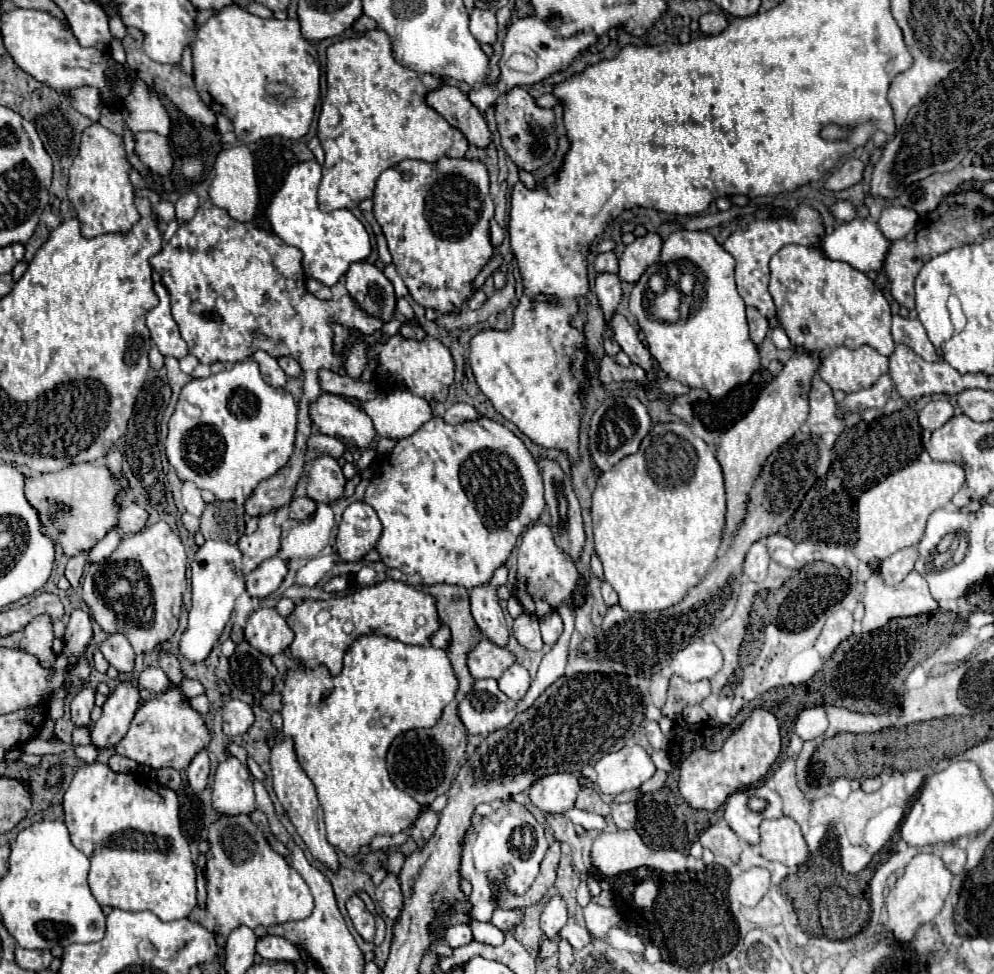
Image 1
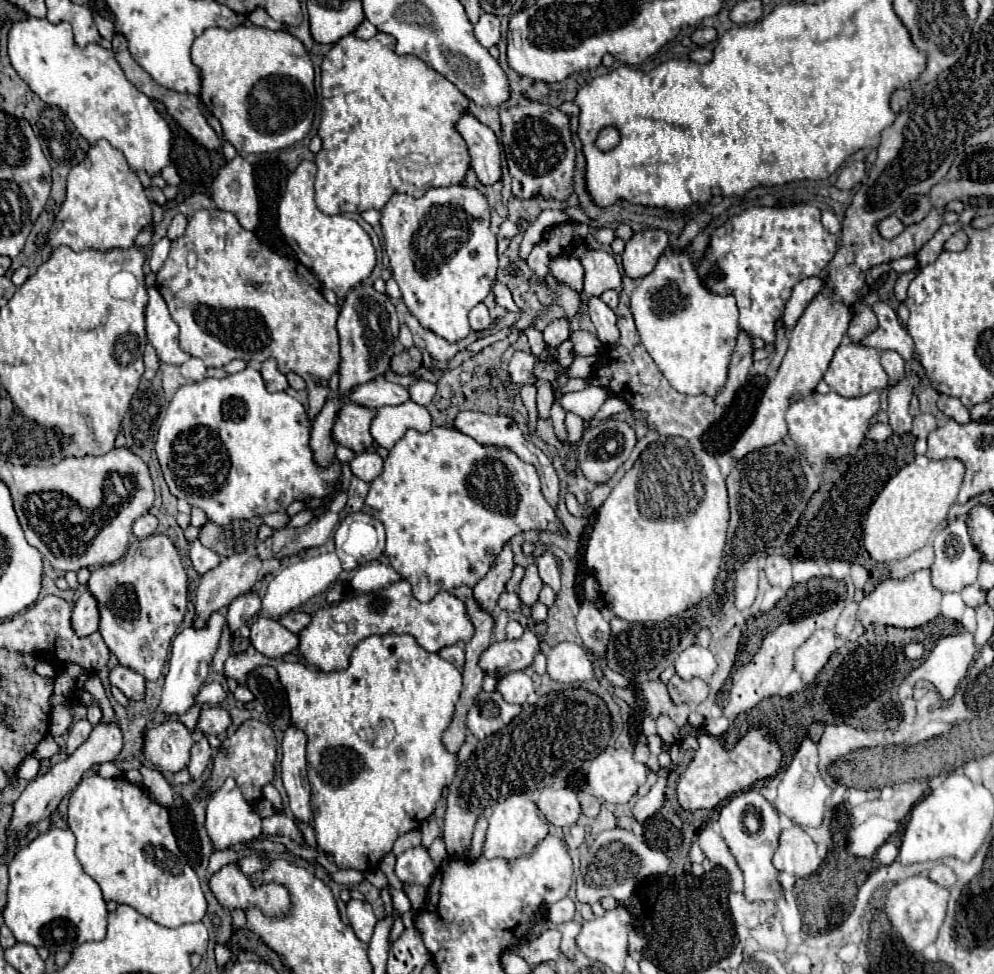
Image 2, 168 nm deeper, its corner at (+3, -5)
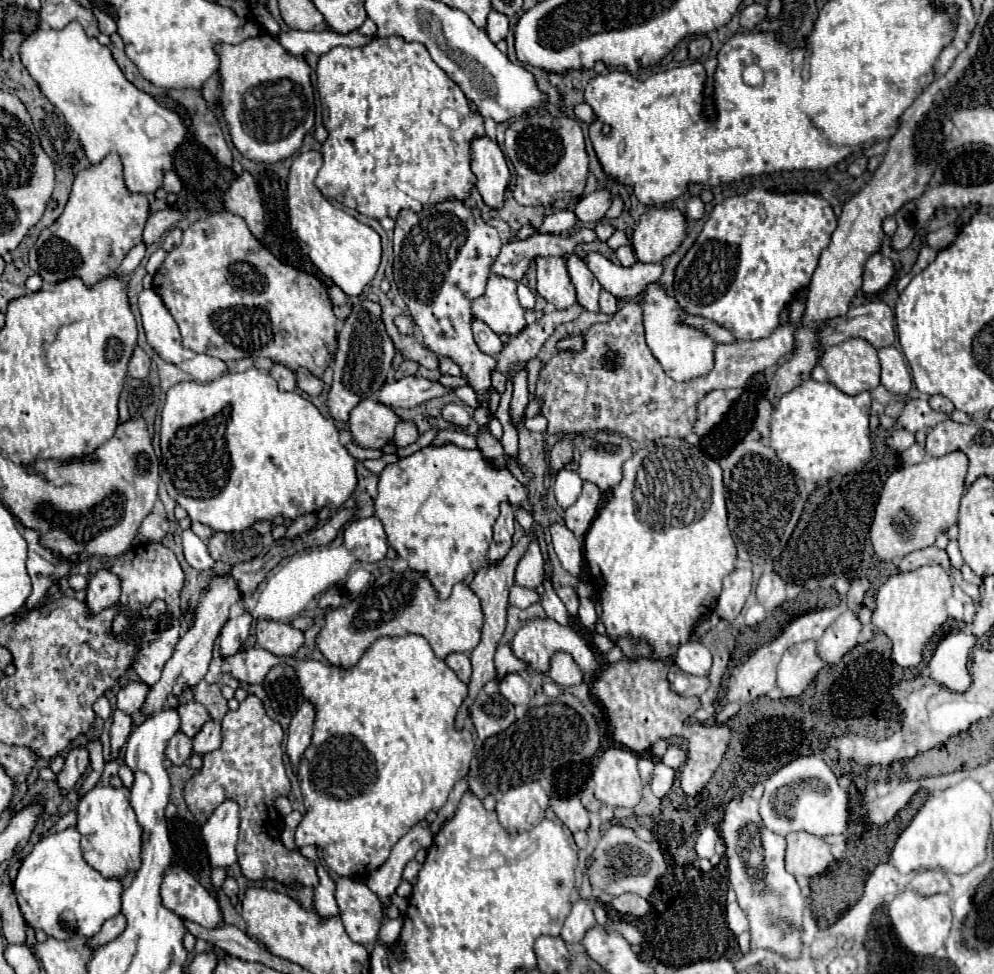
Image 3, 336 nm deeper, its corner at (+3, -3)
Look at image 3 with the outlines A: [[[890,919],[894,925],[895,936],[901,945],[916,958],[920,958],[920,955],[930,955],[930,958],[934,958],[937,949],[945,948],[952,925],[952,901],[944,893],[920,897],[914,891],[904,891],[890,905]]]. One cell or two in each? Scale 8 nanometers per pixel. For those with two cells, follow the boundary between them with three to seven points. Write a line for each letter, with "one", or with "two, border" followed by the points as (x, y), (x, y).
A: one

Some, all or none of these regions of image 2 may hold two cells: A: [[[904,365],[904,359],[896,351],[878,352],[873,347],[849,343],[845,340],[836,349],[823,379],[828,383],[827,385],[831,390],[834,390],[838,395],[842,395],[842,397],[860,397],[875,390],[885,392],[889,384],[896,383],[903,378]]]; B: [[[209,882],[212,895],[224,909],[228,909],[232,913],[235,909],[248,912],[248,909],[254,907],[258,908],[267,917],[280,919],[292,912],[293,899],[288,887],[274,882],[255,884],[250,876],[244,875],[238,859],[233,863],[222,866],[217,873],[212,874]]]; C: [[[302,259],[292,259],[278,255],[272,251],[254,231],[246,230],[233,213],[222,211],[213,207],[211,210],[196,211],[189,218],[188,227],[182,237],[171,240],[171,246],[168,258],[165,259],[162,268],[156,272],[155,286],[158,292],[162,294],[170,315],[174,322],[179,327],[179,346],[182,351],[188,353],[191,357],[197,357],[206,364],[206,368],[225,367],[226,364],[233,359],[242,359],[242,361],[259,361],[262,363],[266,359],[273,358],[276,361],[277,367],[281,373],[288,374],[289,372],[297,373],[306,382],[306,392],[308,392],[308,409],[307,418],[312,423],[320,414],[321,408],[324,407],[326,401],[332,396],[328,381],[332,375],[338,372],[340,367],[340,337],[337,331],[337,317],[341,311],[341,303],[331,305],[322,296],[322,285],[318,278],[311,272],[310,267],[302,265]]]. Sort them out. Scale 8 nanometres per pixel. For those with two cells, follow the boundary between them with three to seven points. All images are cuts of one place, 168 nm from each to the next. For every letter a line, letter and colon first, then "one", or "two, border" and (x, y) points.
A: two, border (881, 352), (880, 364), (887, 375), (889, 383)
B: one
C: one

